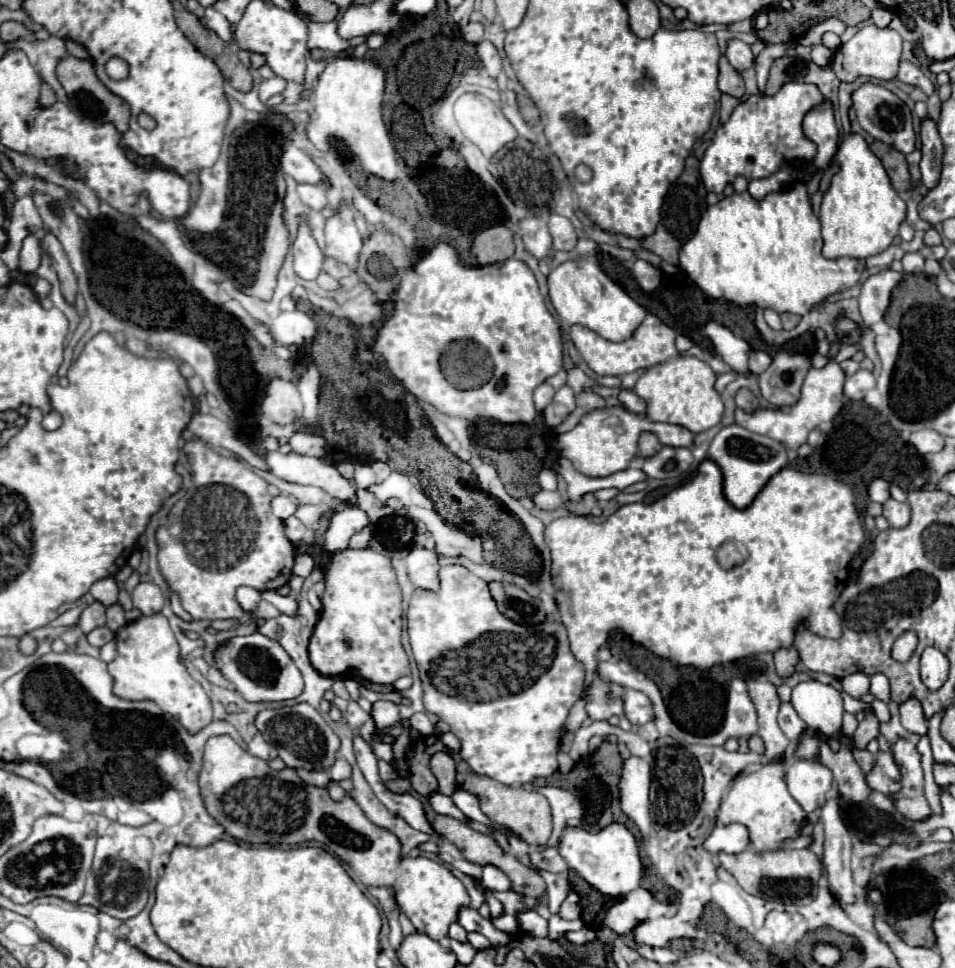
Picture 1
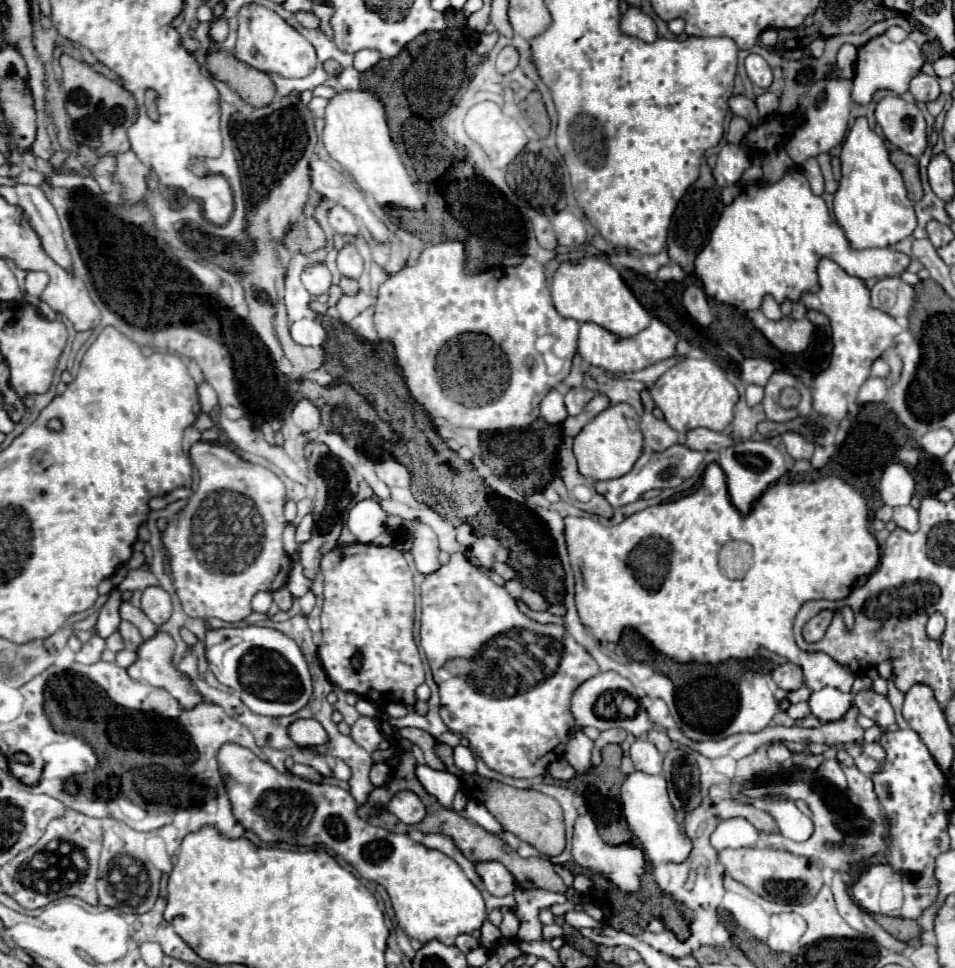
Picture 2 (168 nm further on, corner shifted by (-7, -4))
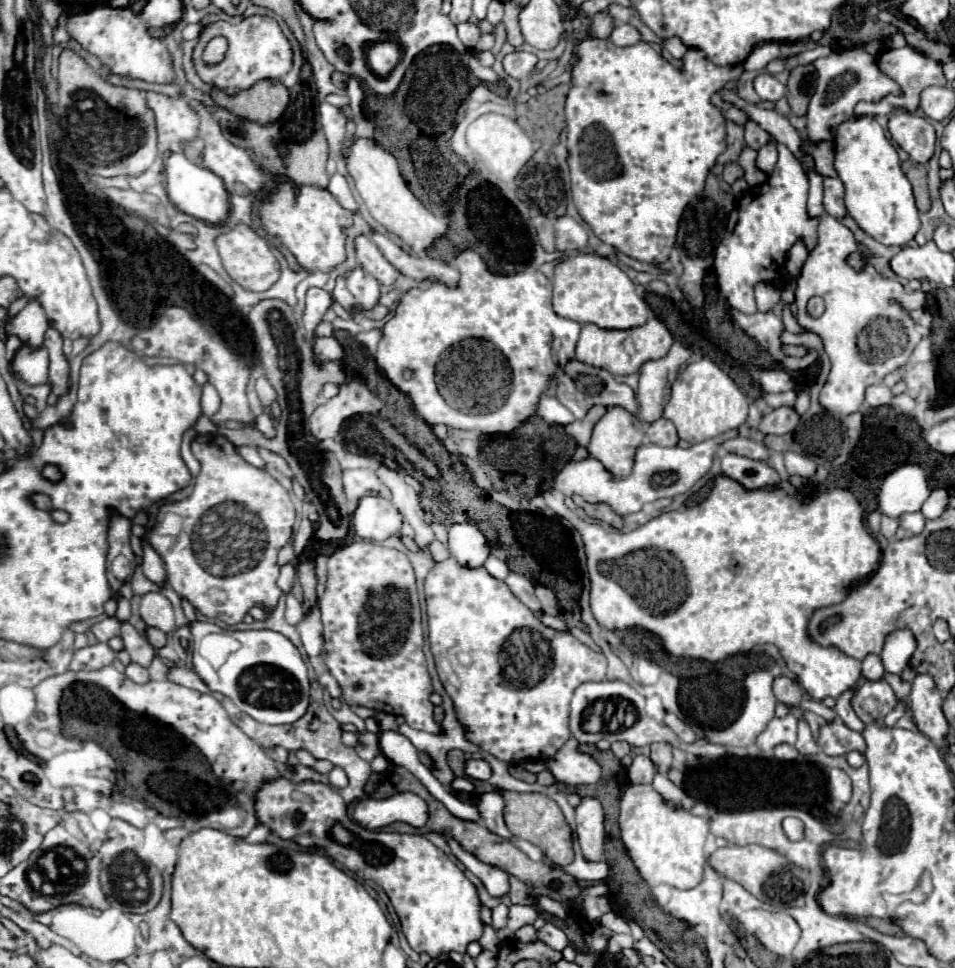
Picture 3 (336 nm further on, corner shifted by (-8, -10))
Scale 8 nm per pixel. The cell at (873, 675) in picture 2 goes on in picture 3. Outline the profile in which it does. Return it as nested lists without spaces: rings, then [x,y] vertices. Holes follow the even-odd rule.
[[[868,655],[862,661],[862,675],[866,681],[880,681],[884,677],[884,667],[878,655]]]

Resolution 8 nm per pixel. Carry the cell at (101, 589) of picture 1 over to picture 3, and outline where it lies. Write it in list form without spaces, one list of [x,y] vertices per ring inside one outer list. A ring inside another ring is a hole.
[[[146,627],[146,639],[154,649],[160,649],[166,643],[166,635],[160,629],[154,629],[154,627]]]

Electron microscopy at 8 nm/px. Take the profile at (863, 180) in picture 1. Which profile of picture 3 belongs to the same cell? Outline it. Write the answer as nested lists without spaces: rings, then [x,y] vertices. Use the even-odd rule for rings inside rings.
[[[854,117],[840,125],[834,137],[836,143],[836,171],[844,183],[844,205],[848,215],[862,231],[884,245],[906,245],[920,229],[918,209],[910,181],[900,169],[900,159],[892,143],[886,139],[884,129],[874,117]]]

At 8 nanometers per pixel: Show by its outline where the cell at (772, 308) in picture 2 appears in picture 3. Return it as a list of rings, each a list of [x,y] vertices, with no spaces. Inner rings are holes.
[[[770,283],[756,285],[756,303],[758,303],[758,311],[762,313],[772,311],[774,305],[780,303],[780,289],[772,287]]]

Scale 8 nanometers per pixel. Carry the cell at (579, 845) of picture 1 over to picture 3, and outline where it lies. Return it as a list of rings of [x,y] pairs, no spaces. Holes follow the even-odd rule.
[[[584,797],[576,807],[576,833],[586,861],[600,861],[604,853],[604,811],[598,799]]]

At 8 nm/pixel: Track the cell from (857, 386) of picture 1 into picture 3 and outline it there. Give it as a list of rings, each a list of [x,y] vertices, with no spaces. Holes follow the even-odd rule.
[[[870,385],[866,389],[866,403],[870,407],[880,407],[880,405],[888,405],[892,401],[892,393],[888,387],[884,385]]]

